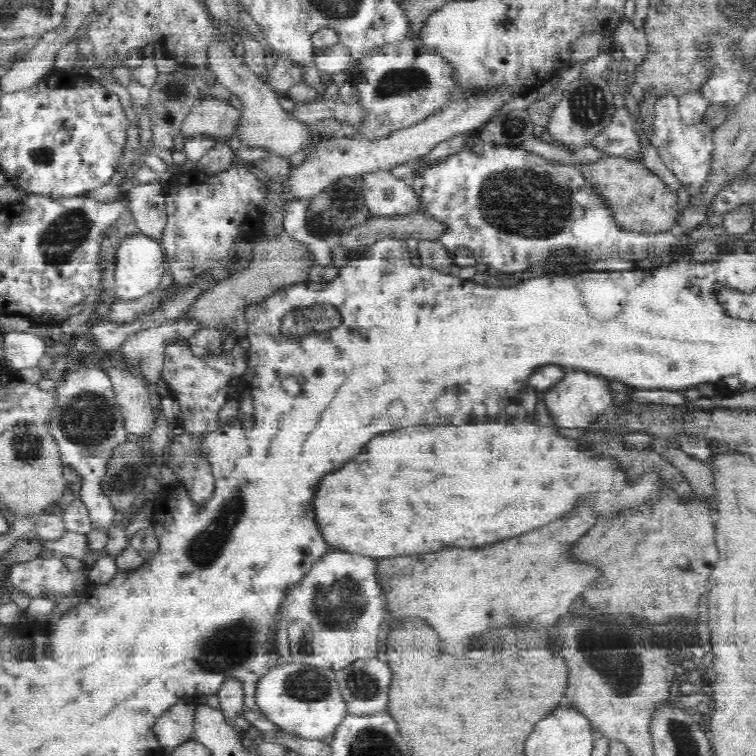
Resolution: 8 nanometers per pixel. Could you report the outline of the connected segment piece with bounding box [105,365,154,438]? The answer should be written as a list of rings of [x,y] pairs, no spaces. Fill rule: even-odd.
[[[118,365],[105,371],[110,377],[114,399],[130,438],[148,434],[154,428],[154,410],[147,384],[131,370],[118,370]]]

